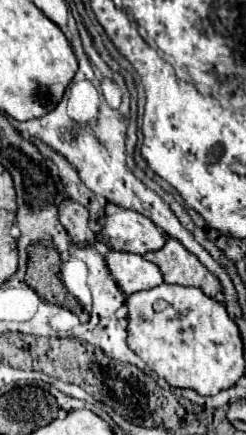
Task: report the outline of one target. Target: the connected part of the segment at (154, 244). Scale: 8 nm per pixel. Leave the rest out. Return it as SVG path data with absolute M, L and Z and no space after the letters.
M118 210L110 214L100 234L106 240L112 238L112 250L124 250L134 254L160 250L168 238L160 228L156 228L156 224L152 224L152 220L134 210Z

